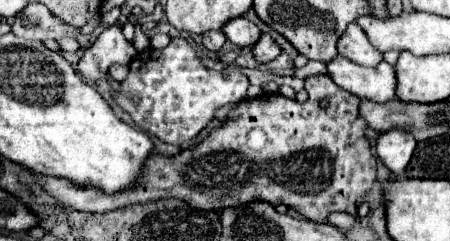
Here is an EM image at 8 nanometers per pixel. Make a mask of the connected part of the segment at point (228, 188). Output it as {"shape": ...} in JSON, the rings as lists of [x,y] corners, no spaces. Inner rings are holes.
{"shape":[[[310,76],[306,78],[308,100],[298,102],[290,100],[282,94],[262,94],[258,98],[246,98],[228,114],[226,122],[214,128],[200,144],[194,148],[186,148],[176,156],[156,154],[148,164],[144,164],[144,180],[132,192],[120,192],[120,196],[108,196],[98,188],[80,188],[80,184],[72,184],[72,180],[40,176],[42,186],[56,196],[56,200],[68,204],[70,208],[84,212],[110,212],[116,208],[126,208],[134,204],[146,204],[148,200],[162,200],[168,196],[176,196],[178,200],[188,202],[192,208],[200,210],[224,210],[228,206],[238,206],[254,200],[266,200],[270,204],[286,204],[298,210],[312,222],[326,222],[330,212],[348,212],[356,216],[356,200],[362,198],[372,184],[376,182],[376,158],[372,156],[370,142],[364,138],[364,118],[358,114],[358,96],[338,88],[330,76]],[[328,96],[330,106],[320,108],[318,102]],[[260,128],[266,134],[266,144],[260,150],[252,150],[248,146],[250,130]]]}

